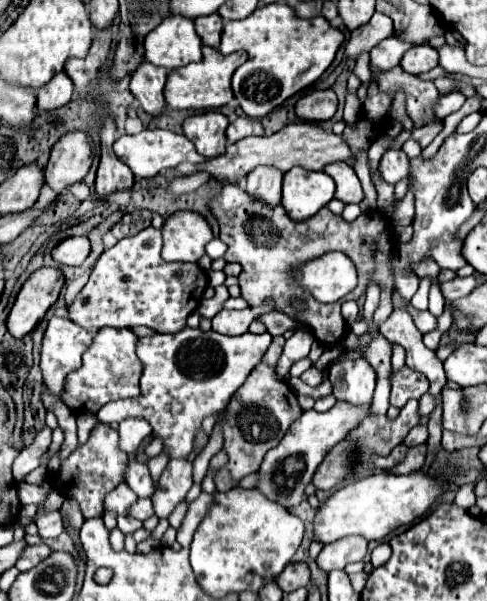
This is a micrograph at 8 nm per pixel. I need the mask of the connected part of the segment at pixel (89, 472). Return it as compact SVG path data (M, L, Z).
M97 423L89 435L89 441L79 445L63 463L61 469L55 473L59 481L53 481L53 487L59 489L65 497L79 503L81 513L85 519L101 517L103 515L103 499L109 491L113 491L123 481L123 469L127 465L127 453L119 449L119 433L109 429L107 425Z

